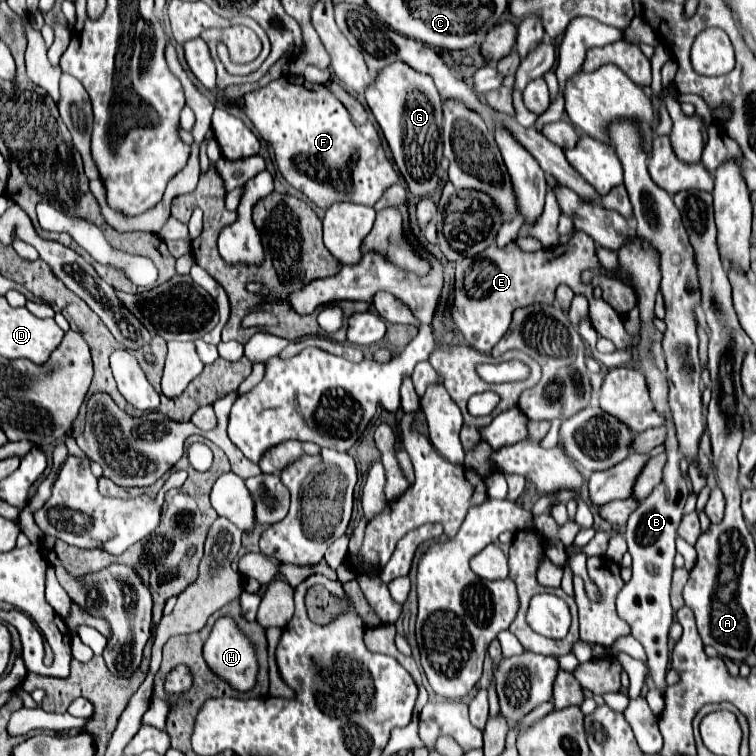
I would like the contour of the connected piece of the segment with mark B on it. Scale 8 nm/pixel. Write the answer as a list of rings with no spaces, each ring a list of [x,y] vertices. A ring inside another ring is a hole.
[[[667,419],[667,467],[663,473],[663,483],[655,487],[655,491],[639,503],[639,507],[631,513],[625,539],[629,545],[629,553],[633,557],[633,577],[617,595],[617,613],[631,627],[631,635],[643,645],[649,659],[649,677],[653,685],[665,693],[665,673],[669,669],[669,629],[673,621],[673,609],[669,603],[671,589],[671,573],[673,573],[673,557],[675,557],[675,537],[677,527],[681,523],[683,505],[691,493],[691,481],[679,469],[679,447],[673,429],[673,421]]]

